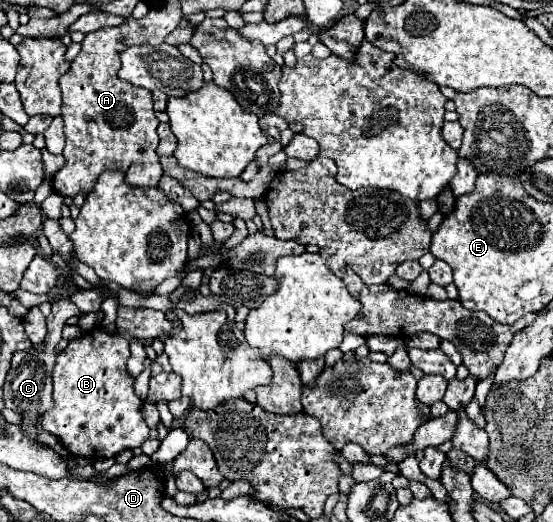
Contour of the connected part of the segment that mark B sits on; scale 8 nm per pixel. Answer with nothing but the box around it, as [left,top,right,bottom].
[40,307,172,459]

